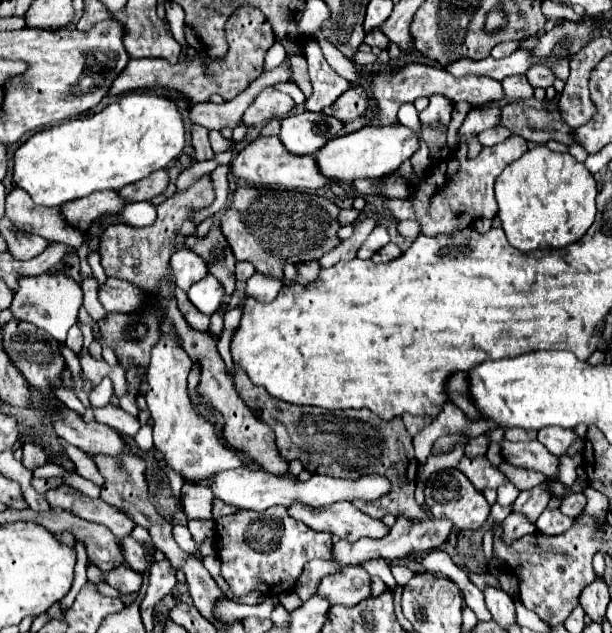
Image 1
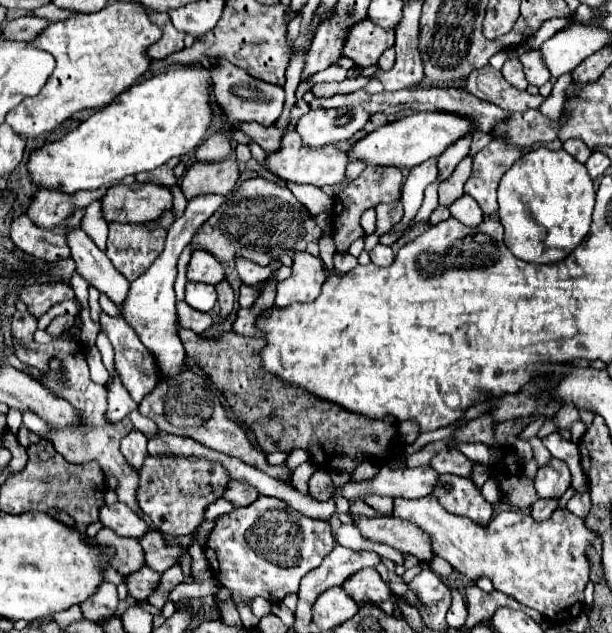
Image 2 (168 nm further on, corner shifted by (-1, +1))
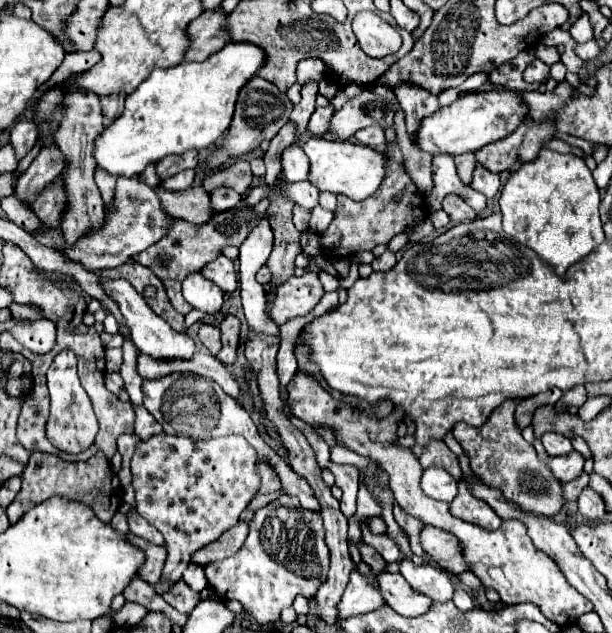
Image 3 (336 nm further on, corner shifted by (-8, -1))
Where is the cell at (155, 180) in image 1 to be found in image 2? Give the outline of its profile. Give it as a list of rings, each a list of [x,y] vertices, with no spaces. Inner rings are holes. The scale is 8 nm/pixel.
[[[169,160],[165,162],[161,168],[153,170],[153,172],[141,172],[137,174],[137,182],[151,182],[151,184],[161,184],[161,186],[173,186],[177,184],[177,178],[173,174],[173,168],[177,166],[179,160]]]

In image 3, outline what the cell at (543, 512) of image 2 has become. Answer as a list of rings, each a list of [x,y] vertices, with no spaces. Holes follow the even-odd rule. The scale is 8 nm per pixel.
[[[582,472],[578,478],[566,482],[566,484],[564,484],[564,500],[566,500],[566,502],[574,502],[574,500],[578,500],[580,492],[588,486],[588,480],[590,480],[588,474]]]

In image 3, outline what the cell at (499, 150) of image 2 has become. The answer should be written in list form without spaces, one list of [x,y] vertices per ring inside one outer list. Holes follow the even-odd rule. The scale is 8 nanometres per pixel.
[[[476,166],[474,170],[474,178],[472,178],[472,184],[470,184],[474,190],[482,192],[486,198],[494,198],[500,190],[500,176],[498,174],[492,174],[488,172],[486,168],[482,166]]]

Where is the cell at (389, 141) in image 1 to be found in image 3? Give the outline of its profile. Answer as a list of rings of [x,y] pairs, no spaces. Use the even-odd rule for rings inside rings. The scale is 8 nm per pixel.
[[[508,90],[468,92],[468,94],[460,96],[452,106],[440,108],[436,114],[422,120],[420,130],[418,130],[418,138],[416,138],[416,146],[428,154],[456,156],[456,154],[464,154],[464,152],[476,152],[490,142],[506,138],[512,130],[516,130],[516,126],[520,126],[520,122],[524,122],[524,118],[528,118],[528,106],[524,106],[524,98],[520,98],[516,92],[508,92]]]

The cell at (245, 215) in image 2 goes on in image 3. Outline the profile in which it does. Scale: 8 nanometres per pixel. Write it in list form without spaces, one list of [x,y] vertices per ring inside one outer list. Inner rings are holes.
[[[234,208],[228,212],[218,212],[214,214],[212,222],[206,224],[188,224],[184,220],[176,220],[176,224],[170,228],[168,236],[164,236],[162,240],[158,240],[156,244],[152,244],[150,248],[146,248],[142,254],[136,254],[134,260],[140,262],[142,266],[150,268],[166,286],[166,294],[170,304],[180,312],[186,314],[192,310],[192,306],[186,306],[186,300],[182,298],[182,280],[188,274],[194,274],[198,270],[202,270],[204,264],[216,260],[220,256],[220,248],[222,246],[240,246],[244,242],[244,238],[250,234],[250,230],[256,226],[256,220],[250,220],[252,208]]]

